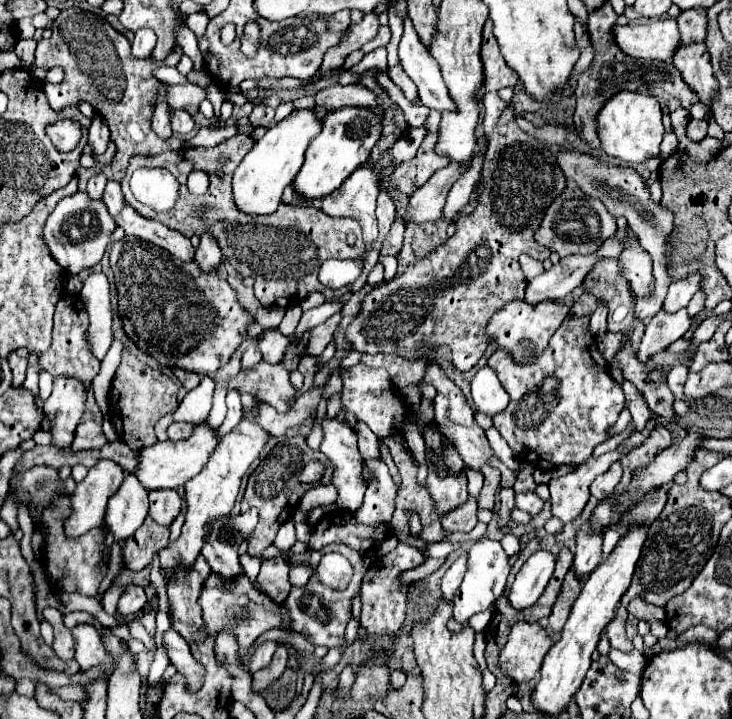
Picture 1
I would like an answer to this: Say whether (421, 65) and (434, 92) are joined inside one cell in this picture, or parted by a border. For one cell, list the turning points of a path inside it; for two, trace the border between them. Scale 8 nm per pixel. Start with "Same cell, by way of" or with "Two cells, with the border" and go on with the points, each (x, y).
Same cell, by way of (429, 78)

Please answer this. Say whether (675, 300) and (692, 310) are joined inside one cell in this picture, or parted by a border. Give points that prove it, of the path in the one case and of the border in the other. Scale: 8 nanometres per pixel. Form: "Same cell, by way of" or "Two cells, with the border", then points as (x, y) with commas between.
Two cells, with the border (685, 309), (688, 306), (688, 303), (691, 301), (691, 298), (700, 289)

